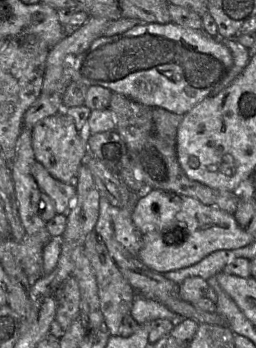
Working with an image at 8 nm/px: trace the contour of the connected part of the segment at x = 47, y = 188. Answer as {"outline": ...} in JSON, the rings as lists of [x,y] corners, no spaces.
{"outline":[[[37,161],[31,166],[31,175],[35,179],[40,191],[51,197],[56,212],[66,214],[70,210],[76,195],[75,185],[55,179]]]}

